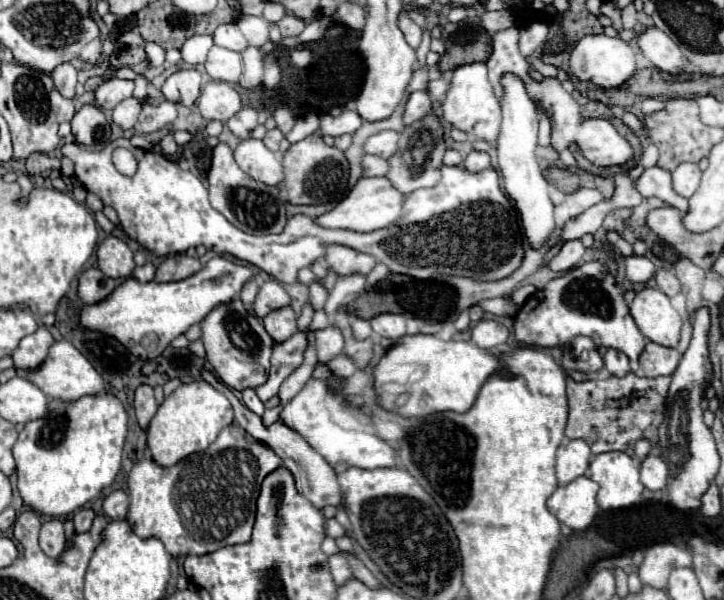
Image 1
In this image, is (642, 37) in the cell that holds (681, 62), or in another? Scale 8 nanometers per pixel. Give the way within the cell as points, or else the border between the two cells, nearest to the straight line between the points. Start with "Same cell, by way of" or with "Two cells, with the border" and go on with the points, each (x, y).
Same cell, by way of (660, 58)

